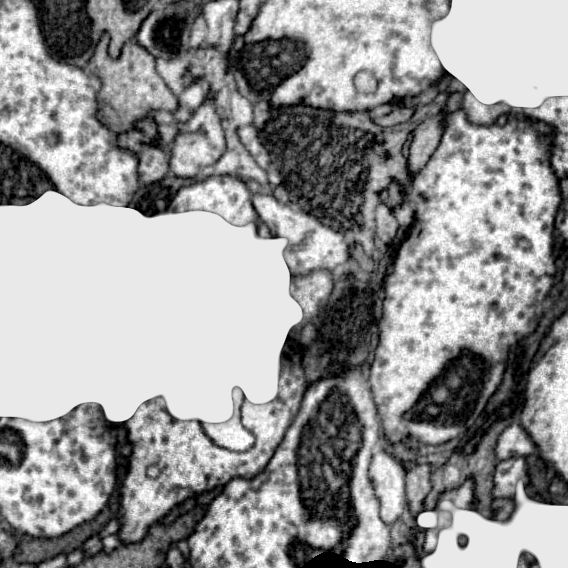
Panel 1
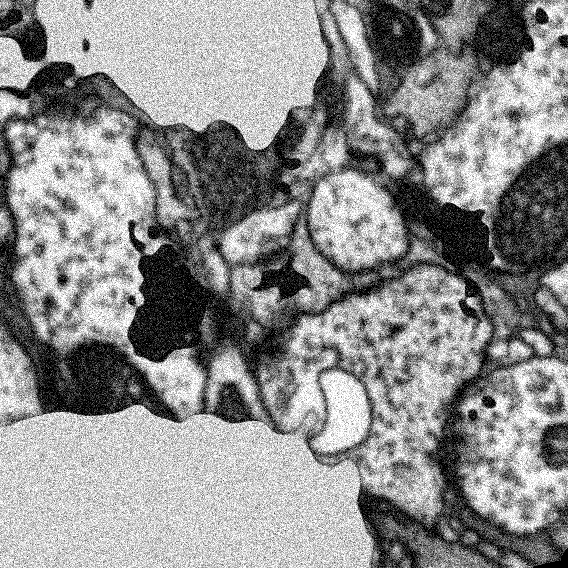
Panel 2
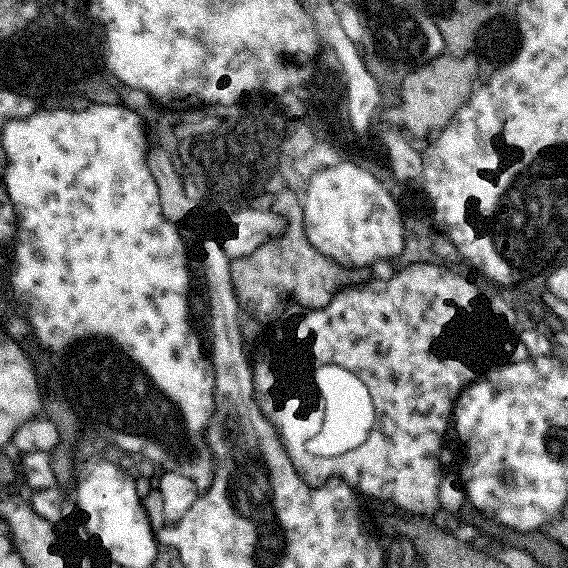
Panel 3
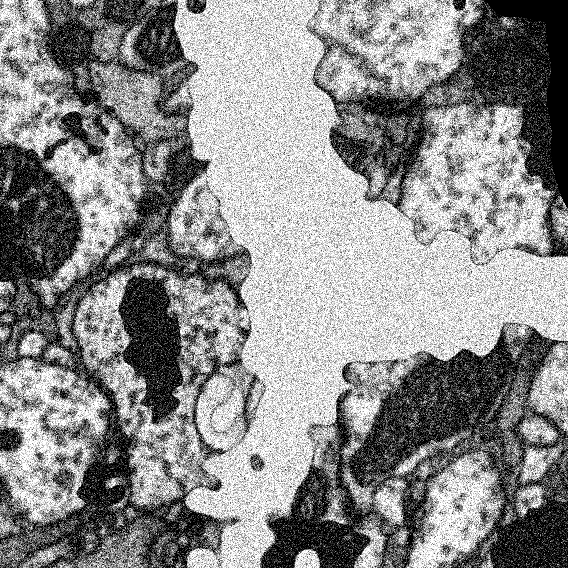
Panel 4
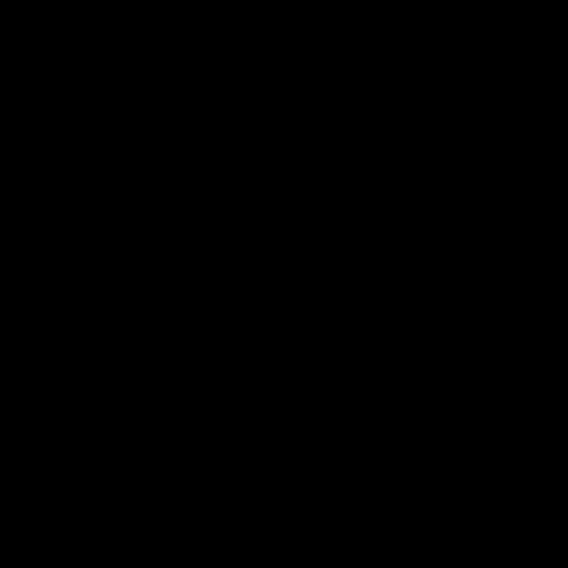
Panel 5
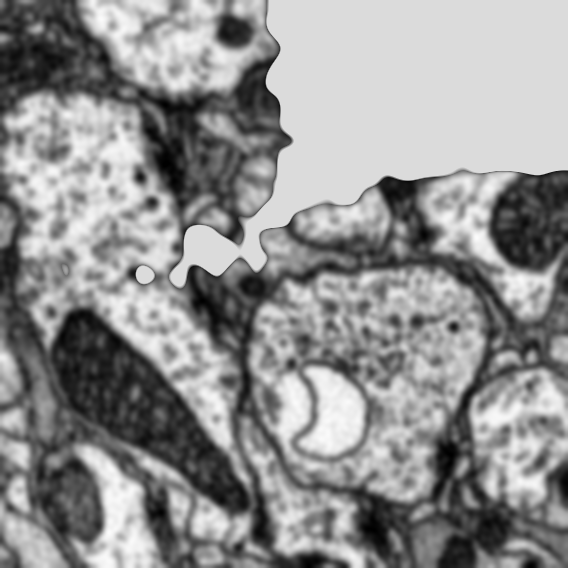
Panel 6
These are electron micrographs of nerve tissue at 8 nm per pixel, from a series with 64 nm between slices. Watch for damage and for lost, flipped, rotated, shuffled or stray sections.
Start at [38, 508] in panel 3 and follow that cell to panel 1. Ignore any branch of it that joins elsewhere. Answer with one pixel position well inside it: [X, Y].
[504, 509]

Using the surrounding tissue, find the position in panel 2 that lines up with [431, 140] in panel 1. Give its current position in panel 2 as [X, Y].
[136, 140]

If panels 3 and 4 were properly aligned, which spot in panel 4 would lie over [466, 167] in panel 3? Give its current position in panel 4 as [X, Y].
[101, 167]

